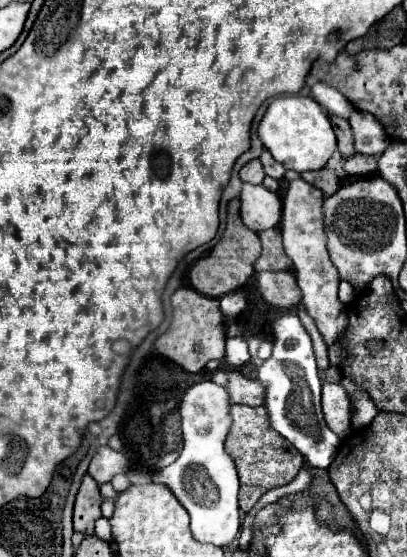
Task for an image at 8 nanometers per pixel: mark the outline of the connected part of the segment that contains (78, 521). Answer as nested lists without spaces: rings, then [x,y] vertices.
[[[86,474],[82,478],[82,484],[76,494],[76,504],[74,504],[74,530],[82,534],[94,534],[94,520],[100,518],[100,490],[96,480]]]

